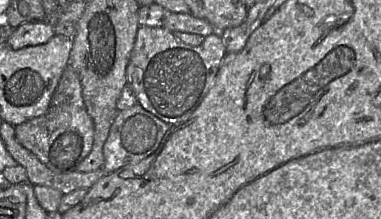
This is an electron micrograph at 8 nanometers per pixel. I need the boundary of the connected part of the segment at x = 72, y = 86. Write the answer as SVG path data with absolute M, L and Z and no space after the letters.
M67 66L64 70L48 111L16 128L18 141L55 173L76 171L90 153L94 141L94 124L84 104L82 85L77 72Z

